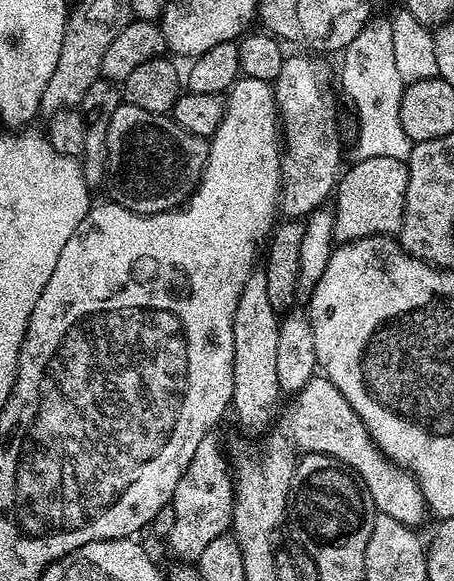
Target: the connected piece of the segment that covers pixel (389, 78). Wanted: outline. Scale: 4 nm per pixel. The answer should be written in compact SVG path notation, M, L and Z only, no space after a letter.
M388 17L372 19L351 44L345 47L341 64L341 84L344 92L357 108L359 130L354 157L359 160L390 157L406 161L413 151L410 140L400 123L399 107L405 83L399 76L392 45L391 20Z

